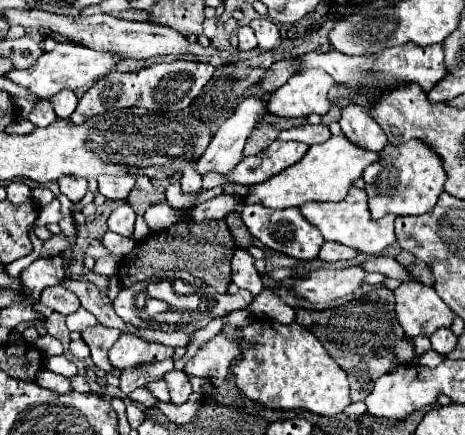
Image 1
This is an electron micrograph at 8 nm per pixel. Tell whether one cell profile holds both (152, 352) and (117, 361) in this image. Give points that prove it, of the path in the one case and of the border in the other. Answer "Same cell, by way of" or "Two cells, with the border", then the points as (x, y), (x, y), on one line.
Same cell, by way of (134, 358)

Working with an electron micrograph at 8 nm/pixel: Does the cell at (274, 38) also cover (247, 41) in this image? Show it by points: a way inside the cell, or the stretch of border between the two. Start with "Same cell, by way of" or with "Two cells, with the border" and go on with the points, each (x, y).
Two cells, with the border (249, 25), (255, 32), (258, 47)

